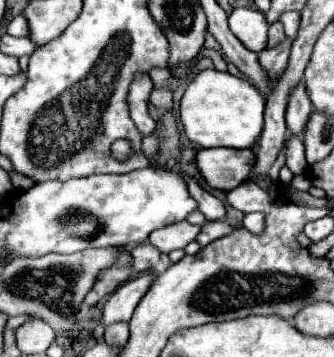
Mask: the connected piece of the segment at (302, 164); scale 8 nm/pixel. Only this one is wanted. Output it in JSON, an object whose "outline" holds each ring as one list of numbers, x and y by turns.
{"outline":[[288,135,288,141,286,141,286,167,294,173,294,175,300,175,304,173,306,169,306,157,304,157,304,143,300,137,294,137,294,135]]}

